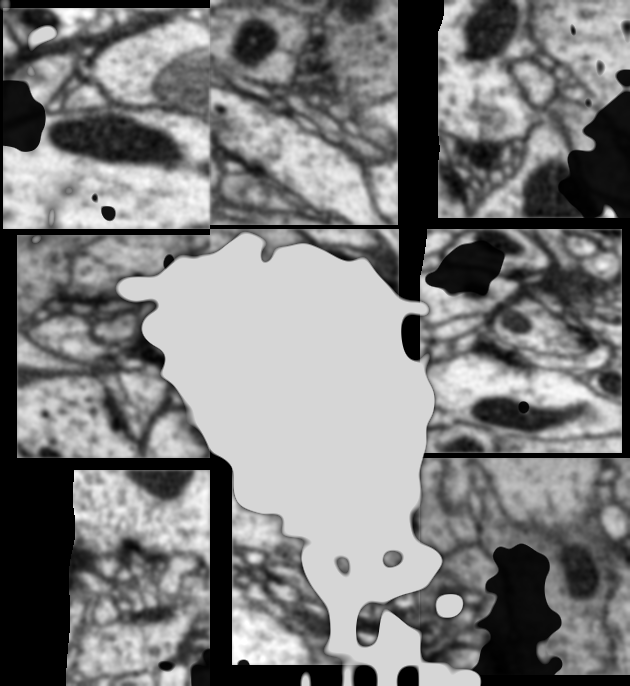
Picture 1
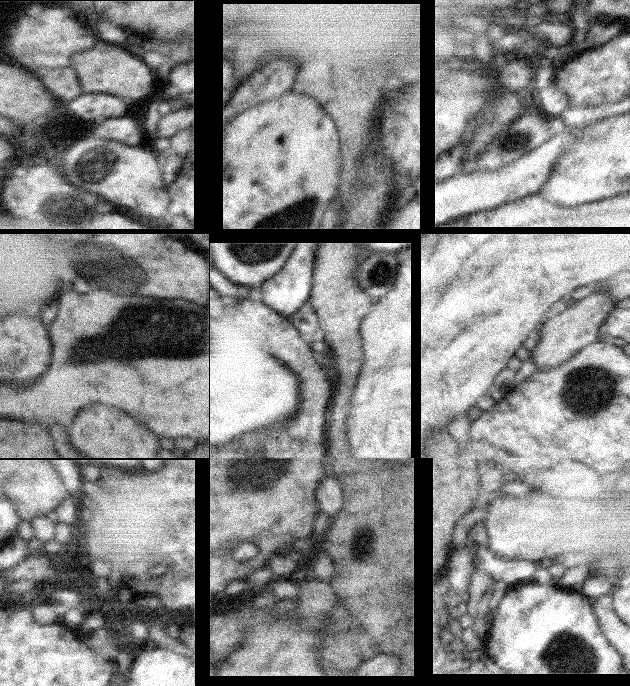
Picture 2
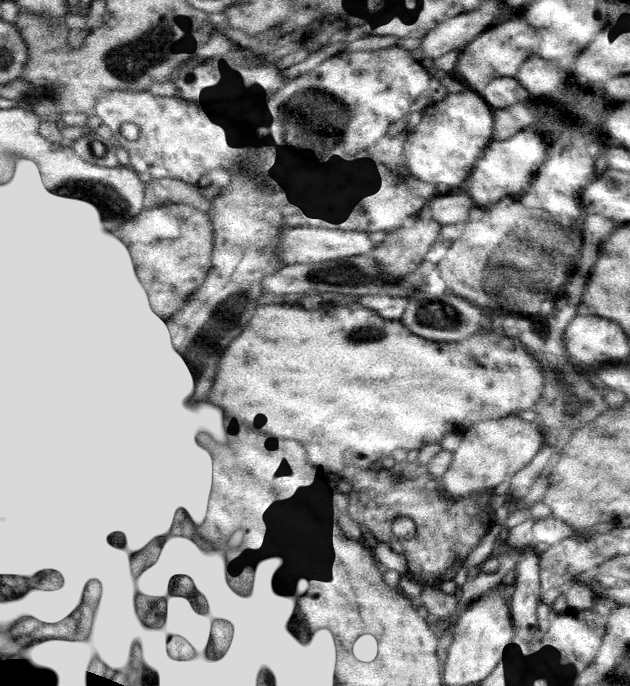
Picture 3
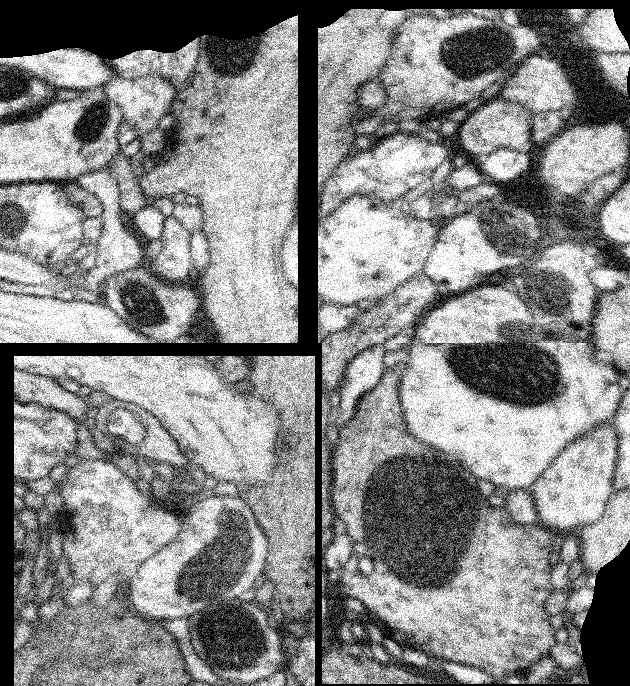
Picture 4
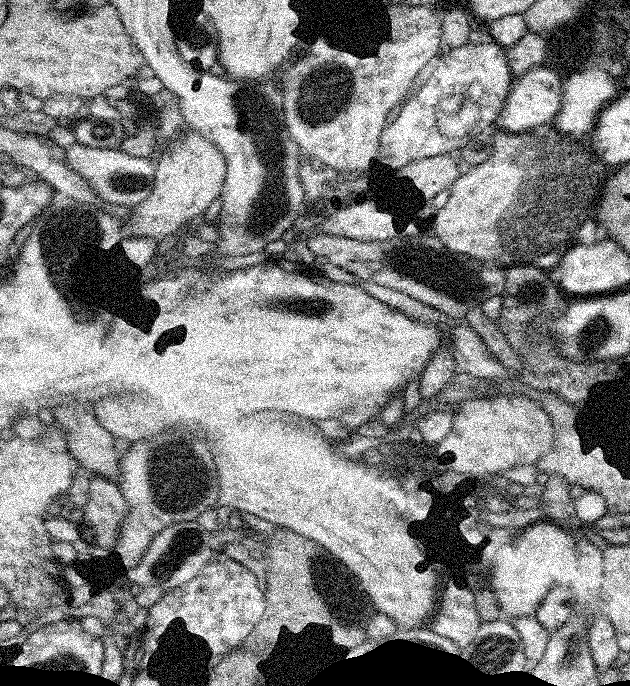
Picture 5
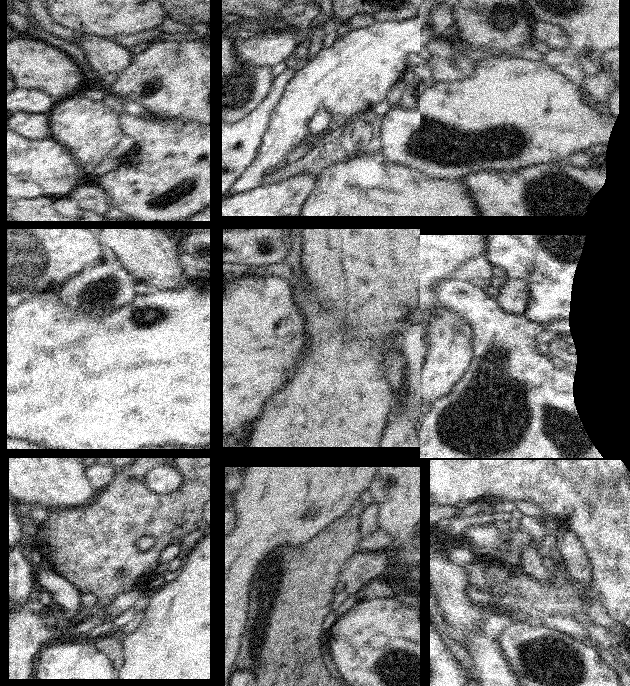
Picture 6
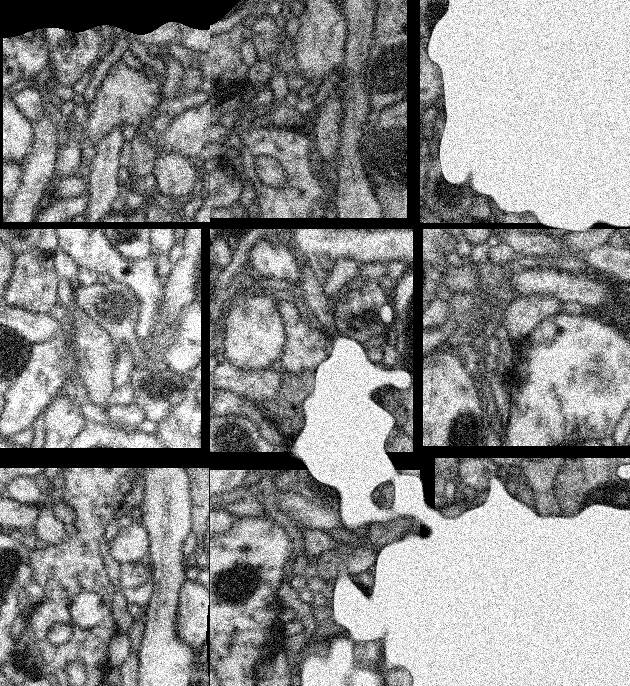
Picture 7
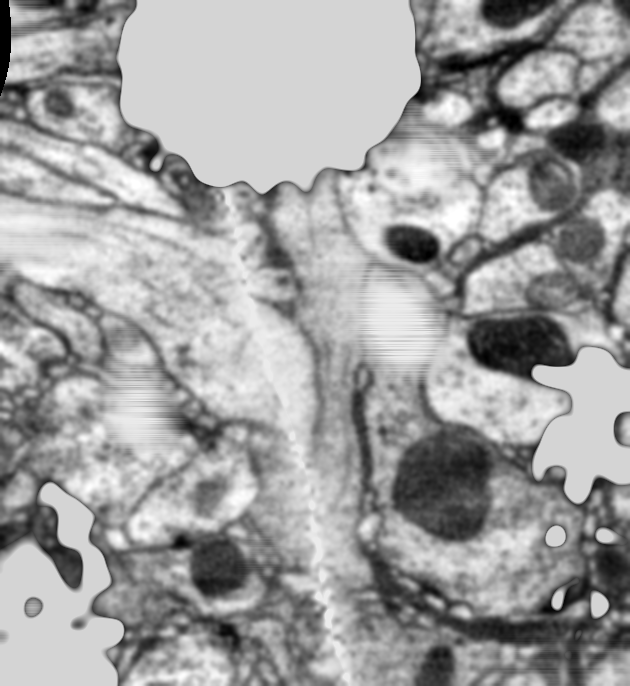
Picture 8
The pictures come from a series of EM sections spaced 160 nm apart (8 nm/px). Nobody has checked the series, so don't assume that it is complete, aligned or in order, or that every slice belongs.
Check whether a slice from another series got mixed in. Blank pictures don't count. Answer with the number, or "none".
7

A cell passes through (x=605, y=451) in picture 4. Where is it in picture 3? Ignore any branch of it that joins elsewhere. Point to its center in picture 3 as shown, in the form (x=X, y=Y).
(x=491, y=453)

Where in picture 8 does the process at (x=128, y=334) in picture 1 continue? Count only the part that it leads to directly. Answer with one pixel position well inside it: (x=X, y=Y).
(x=449, y=109)

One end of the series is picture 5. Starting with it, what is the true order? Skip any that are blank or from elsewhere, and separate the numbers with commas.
5, 3, 6, 1, 2, 8, 4

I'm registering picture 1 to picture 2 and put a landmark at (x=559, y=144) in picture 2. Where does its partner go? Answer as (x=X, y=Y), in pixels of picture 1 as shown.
(x=584, y=393)

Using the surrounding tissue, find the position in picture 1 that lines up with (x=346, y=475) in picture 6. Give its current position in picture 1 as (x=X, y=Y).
(x=508, y=484)

